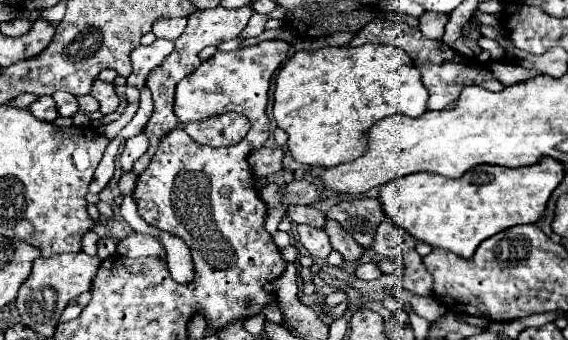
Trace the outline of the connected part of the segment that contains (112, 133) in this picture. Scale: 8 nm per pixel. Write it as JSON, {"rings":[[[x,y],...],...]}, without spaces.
{"rings":[[[128,103],[128,107],[124,109],[124,113],[120,115],[120,119],[116,119],[114,123],[108,123],[108,125],[104,125],[104,127],[100,127],[98,131],[104,131],[104,135],[112,141],[112,139],[116,139],[118,137],[118,133],[130,123],[130,119],[134,117],[134,113],[136,113],[136,109],[138,109],[138,103]]]}

